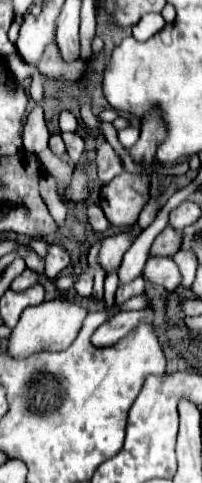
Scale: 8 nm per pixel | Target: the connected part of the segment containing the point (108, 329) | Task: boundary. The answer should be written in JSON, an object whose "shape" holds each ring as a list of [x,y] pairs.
{"shape":[[[138,310],[138,312],[118,312],[112,320],[102,324],[94,334],[92,334],[92,344],[94,346],[110,346],[116,344],[120,338],[124,338],[142,318],[152,318],[152,310]]]}

